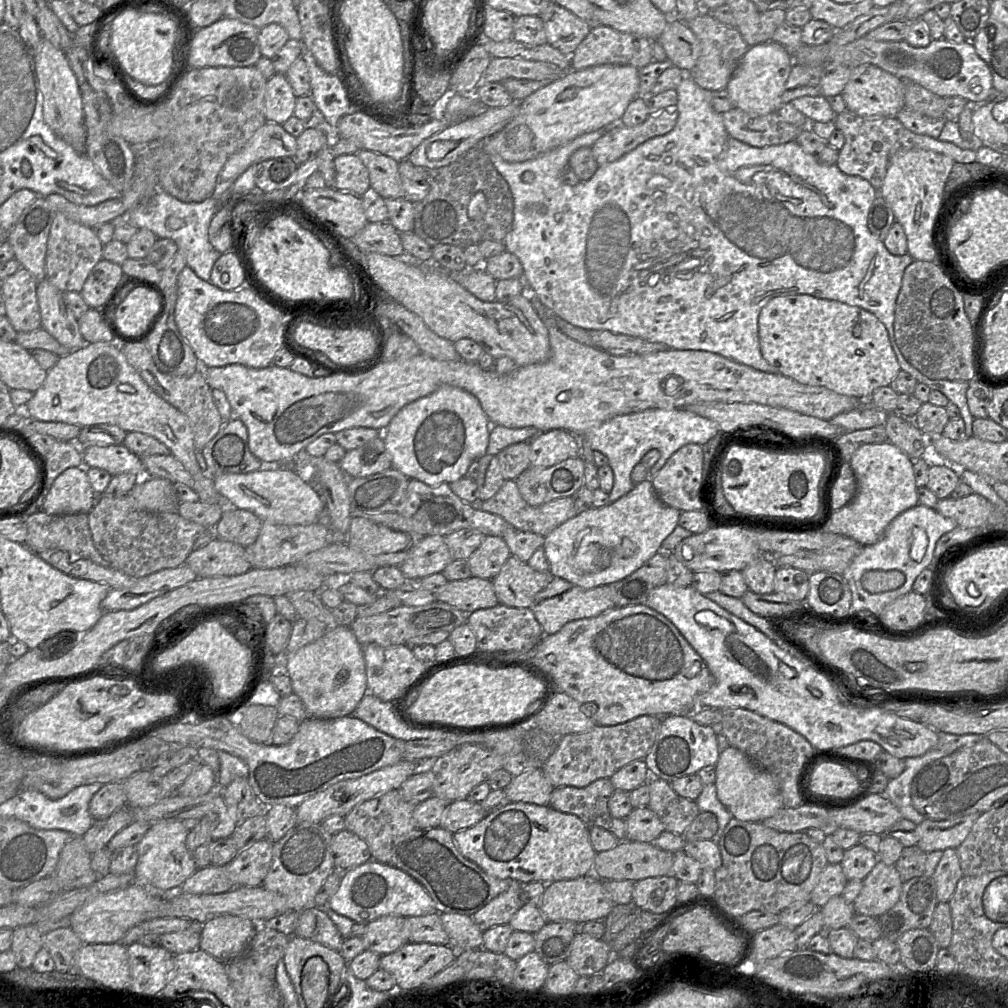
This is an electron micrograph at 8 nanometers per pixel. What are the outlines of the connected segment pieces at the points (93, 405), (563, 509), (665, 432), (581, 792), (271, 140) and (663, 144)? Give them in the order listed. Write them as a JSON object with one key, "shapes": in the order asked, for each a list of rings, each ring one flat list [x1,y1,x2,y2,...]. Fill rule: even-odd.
{"shapes":[[[86,343,59,357,47,372,43,385,24,406,24,414,44,422,60,422,79,427,116,425,125,432,141,432,163,443,190,473,199,500,224,510,235,507,214,487,213,477,203,472,196,460,194,433,188,417,158,396,129,364,117,343]],[[515,479,506,480,493,497,479,502,478,508,502,517,509,525,518,530,542,536,548,535,555,528,577,515,571,497,559,498,537,507,530,506,521,496]],[[655,408,615,416,598,427,588,429,582,439,593,451,599,451,608,458,608,465,614,474,613,489,609,493,610,502,613,503,633,489,632,470,649,450,659,450,662,468,668,458,682,446,689,443,705,444,716,435,715,429,717,425,713,420,687,409]],[[608,778,598,779,584,788,561,786,554,789,550,806,560,812,574,814,588,827,601,827,619,840,626,839,626,821,613,817,609,799,615,787]],[[265,122,236,153,226,161,220,173,221,181,234,182,251,165,277,157,293,157,297,137,286,132,282,125]],[[690,76,683,78,676,91,678,101,675,109,678,112,678,118,676,125,670,132,645,141,614,162,599,166,589,180,579,181,575,186,569,186,562,182,562,174,568,168,570,156,580,148,591,148,605,134,607,129,583,134,525,162,509,163,498,154,489,155,496,170,508,183,513,196,513,225,504,238,503,244,506,251,514,254,523,266,522,280,527,286,527,293,539,300,552,315,576,327,589,331,609,331,614,334,639,337,650,342,663,343,669,349,708,351,767,373,779,373,774,366,765,360,759,344,759,314,771,299,785,295,806,294,857,306,871,312,884,324,901,370,909,373,918,383,929,386,931,390,940,391,950,402,955,404,965,423,965,435,973,437,972,424,975,418,969,410,966,398,969,382,929,379,904,358,896,343,894,336,896,300,901,289,904,271,914,259,908,253,902,256,892,255,884,246,883,241,870,232,867,226,867,216,878,194,872,185,859,176,842,173,836,164,821,164,814,155,803,151,795,141,754,147,731,137,725,129,722,114,716,112,711,105,713,91,701,88],[526,172,534,174,532,183,523,182,522,176],[533,203,544,204,547,207,546,213,544,215,533,213,531,211,531,204]]]}

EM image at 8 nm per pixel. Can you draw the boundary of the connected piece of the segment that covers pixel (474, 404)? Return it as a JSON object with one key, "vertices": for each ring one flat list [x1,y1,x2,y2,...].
{"vertices":[[444,384,400,409,383,431,383,441,393,468,409,479,437,486,466,477,470,464,486,454,490,428,474,395]]}

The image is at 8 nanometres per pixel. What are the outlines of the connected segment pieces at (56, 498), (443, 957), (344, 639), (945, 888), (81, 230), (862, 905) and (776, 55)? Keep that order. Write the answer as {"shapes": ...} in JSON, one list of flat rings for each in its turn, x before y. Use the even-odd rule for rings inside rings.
{"shapes":[[[85,467,63,471,51,485,42,505,49,515,88,514,97,499,89,483]],[[406,943,399,950,380,957,380,969,396,980,396,989,411,990,451,965,457,957,452,946]],[[349,626,329,629,321,638,307,644,280,664,292,683,293,693,303,702,310,718,336,719,351,716,368,693,363,646]],[[945,849,932,875,938,902,948,902,951,899,962,876,956,849]],[[56,212,47,241,46,279,61,292,80,293,91,270,102,259,103,246,93,227,82,225,62,212]],[[879,860,862,881,862,888,853,902,855,914,879,917,891,909,901,894,902,880,894,865]],[[776,41,751,46,741,59,726,87,734,108,752,116,763,116,776,112,780,107,780,96,794,65,788,50]]]}

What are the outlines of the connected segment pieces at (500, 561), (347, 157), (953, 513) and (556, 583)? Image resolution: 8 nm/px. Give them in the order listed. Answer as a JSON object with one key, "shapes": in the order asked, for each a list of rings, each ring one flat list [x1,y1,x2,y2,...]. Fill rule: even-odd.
{"shapes":[[[485,536,467,562,472,576,492,580,510,556,510,549,502,537]],[[343,154,334,158,334,188,362,196,370,188,369,172,357,154]],[[972,493,960,499,947,497,938,500,934,508,938,513,949,517,964,528,986,527,992,511,992,503,985,497]],[[554,577,550,584,536,595,529,608,541,625,544,635,552,635,568,622,596,617,614,607,616,606,609,585,583,589,562,578]]]}

